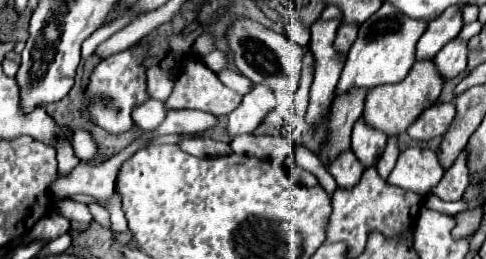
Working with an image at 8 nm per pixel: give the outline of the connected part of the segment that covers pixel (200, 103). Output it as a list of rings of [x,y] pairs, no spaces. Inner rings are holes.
[[[189,57],[181,65],[183,73],[165,101],[167,109],[205,109],[213,115],[229,115],[237,107],[241,95],[225,87],[209,67],[201,61],[191,63]]]

